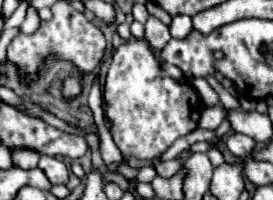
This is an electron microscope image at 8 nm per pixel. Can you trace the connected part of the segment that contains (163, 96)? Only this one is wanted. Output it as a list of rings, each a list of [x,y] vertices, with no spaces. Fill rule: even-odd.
[[[146,39],[126,41],[116,49],[106,75],[104,105],[114,143],[122,155],[132,155],[140,161],[152,161],[154,157],[162,155],[178,137],[194,131],[204,109],[198,91],[188,81],[176,81],[168,75],[162,75],[162,65]]]

